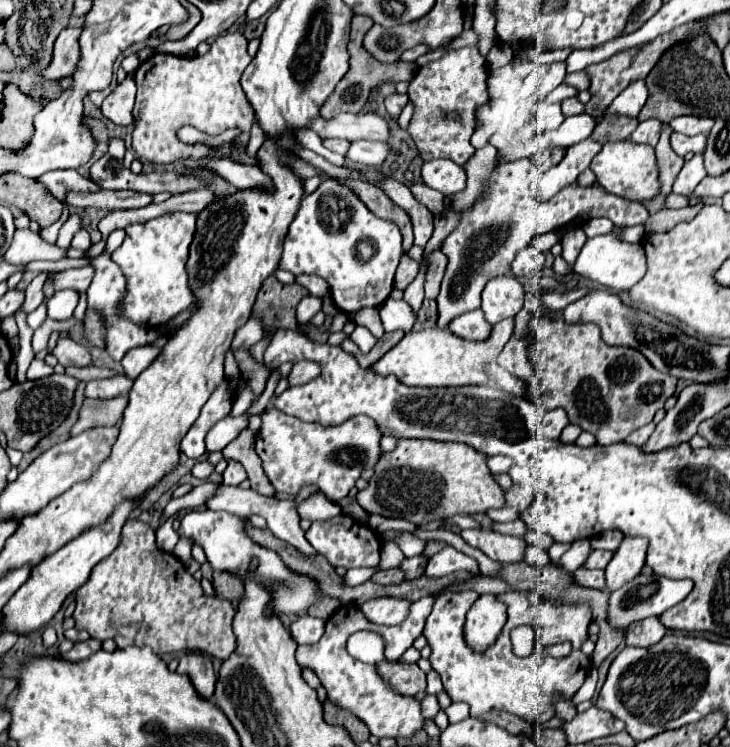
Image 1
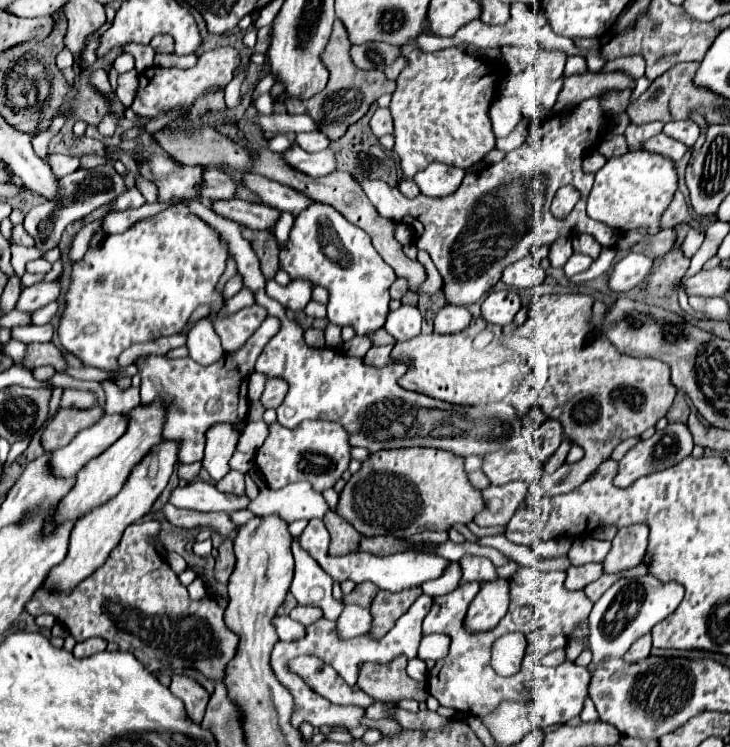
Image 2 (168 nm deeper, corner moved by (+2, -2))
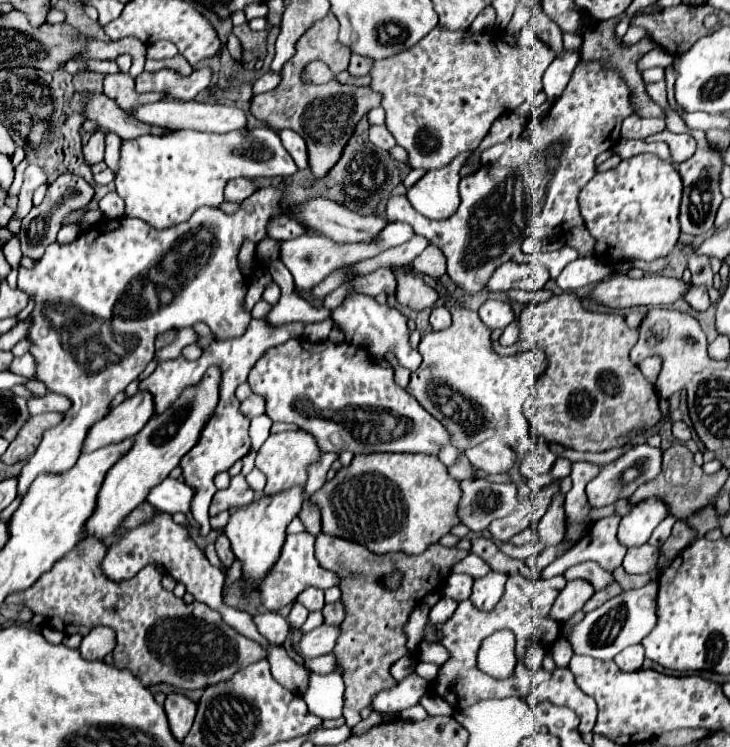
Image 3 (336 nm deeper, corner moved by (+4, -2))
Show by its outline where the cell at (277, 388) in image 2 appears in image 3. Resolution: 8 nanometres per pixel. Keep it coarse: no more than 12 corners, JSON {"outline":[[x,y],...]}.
{"outline":[[249,396],[241,412],[249,418],[265,414],[263,396]]}

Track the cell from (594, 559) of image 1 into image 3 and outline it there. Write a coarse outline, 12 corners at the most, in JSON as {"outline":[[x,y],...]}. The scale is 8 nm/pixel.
{"outline":[[569,580],[551,608],[565,622],[591,598],[585,580]]}

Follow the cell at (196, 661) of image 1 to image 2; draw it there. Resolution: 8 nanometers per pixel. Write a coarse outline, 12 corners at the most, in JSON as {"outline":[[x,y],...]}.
{"outline":[[173,676],[169,690],[183,700],[187,718],[199,724],[209,702],[193,678]]}

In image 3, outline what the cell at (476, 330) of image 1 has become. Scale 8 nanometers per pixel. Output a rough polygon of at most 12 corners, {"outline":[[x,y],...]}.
{"outline":[[435,306],[429,318],[433,330],[451,326],[451,312]]}

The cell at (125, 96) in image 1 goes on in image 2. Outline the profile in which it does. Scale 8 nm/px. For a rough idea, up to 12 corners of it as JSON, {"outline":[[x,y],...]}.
{"outline":[[113,114],[101,120],[97,126],[101,136],[113,136],[117,118]]}

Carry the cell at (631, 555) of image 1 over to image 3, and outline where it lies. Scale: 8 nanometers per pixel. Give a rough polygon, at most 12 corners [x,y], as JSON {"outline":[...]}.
{"outline":[[659,498],[641,500],[621,518],[619,542],[643,546],[667,514]]}

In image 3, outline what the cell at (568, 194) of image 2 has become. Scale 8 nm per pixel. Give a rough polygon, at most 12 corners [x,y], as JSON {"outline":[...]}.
{"outline":[[651,154],[579,194],[595,258],[655,260],[679,238],[681,176]]}

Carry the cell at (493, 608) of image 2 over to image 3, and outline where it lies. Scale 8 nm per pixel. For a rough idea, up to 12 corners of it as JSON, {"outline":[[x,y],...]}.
{"outline":[[489,572],[473,584],[471,602],[491,612],[505,592],[505,574]]}

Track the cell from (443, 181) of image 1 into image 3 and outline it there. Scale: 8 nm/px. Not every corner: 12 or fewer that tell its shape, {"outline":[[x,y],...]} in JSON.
{"outline":[[472,152],[429,170],[407,192],[427,218],[449,218],[459,206],[459,170]]}

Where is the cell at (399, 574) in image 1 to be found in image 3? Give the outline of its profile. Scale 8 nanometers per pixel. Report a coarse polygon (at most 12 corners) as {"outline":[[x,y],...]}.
{"outline":[[343,602],[325,604],[325,624],[341,624]]}

